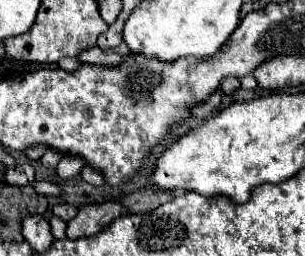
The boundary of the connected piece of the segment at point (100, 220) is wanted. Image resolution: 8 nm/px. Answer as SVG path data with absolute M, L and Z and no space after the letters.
M105 201L105 203L93 203L93 205L83 205L79 213L67 223L67 237L69 239L79 239L79 237L89 237L99 231L103 231L113 219L121 215L123 207L115 201Z

